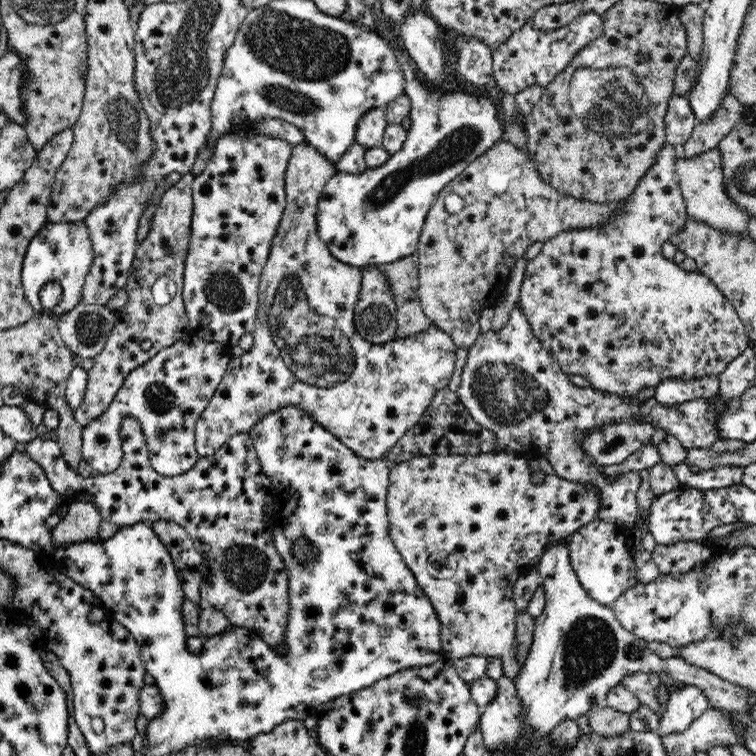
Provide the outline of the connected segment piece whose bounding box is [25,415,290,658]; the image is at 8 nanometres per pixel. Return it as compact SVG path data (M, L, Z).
M126 415L121 418L119 435L121 438L121 449L123 450L122 462L119 468L110 474L94 474L91 477L83 478L81 477L77 471L74 469L70 469L68 467L68 463L64 461L64 457L62 457L62 451L60 450L59 444L52 439L42 439L41 437L34 437L25 442L25 450L33 457L33 460L36 460L38 464L45 469L46 477L50 479L50 483L52 483L52 487L58 491L60 494L66 495L68 498L76 501L92 501L92 503L98 505L98 510L102 513L102 518L104 520L108 520L118 526L122 527L130 527L133 524L139 522L152 522L153 520L164 519L164 520L174 520L176 523L180 524L180 526L184 527L186 531L188 531L188 535L194 541L196 550L202 554L203 561L200 564L200 573L201 573L201 583L200 583L200 594L202 603L207 606L214 606L215 608L222 609L230 622L235 626L242 626L244 628L250 628L253 630L262 640L276 653L276 656L280 658L284 658L286 654L288 654L288 643L286 643L286 632L288 632L288 616L290 614L290 600L288 596L288 582L290 582L290 578L288 578L288 572L286 572L286 565L284 565L284 558L276 549L276 545L274 545L274 528L272 528L272 524L270 524L270 516L266 516L266 512L270 510L268 508L268 504L272 502L272 498L274 498L275 488L272 486L273 482L268 478L268 475L264 473L262 469L261 463L259 462L256 449L253 443L253 440L250 438L249 433L242 433L239 435L234 435L220 450L216 452L214 456L210 456L209 458L199 458L196 465L189 471L184 472L178 476L162 476L154 471L154 468L151 466L148 451L146 436L144 435L144 430L142 429L142 422L138 417L134 417L133 415Z

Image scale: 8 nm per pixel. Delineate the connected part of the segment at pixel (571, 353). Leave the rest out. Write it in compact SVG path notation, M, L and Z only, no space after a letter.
M666 142L656 153L654 162L646 169L646 172L638 181L637 187L623 199L616 203L617 207L609 216L609 219L597 224L597 227L578 227L559 232L556 236L542 243L540 253L525 266L523 281L519 294L519 309L531 326L534 337L540 341L547 351L566 374L580 374L592 383L592 388L602 390L617 396L637 396L638 390L647 386L658 386L664 377L682 377L688 380L690 377L703 377L704 375L720 375L727 366L746 348L750 346L749 337L744 324L740 321L734 303L714 284L714 281L700 270L686 271L680 268L673 259L666 259L662 255L664 242L670 240L678 232L686 228L689 215L678 185L676 176L676 150L674 145Z

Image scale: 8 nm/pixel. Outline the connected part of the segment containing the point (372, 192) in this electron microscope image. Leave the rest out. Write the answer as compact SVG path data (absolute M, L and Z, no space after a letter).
M406 54L398 56L406 77L404 92L412 101L412 110L409 114L412 126L407 130L402 150L391 155L380 167L368 167L362 174L337 172L325 182L320 200L317 202L316 224L319 237L326 243L332 256L343 263L361 268L366 265L390 264L406 256L415 255L426 216L439 192L505 134L501 121L496 118L496 108L491 101L483 96L477 99L465 93L448 93L442 92L442 89L432 89L419 76Z

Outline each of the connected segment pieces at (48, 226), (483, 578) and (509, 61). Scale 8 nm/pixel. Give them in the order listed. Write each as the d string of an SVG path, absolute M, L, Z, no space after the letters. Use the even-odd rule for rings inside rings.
M84 221L58 224L48 222L40 227L40 230L30 240L21 266L21 283L26 299L32 308L38 312L38 315L47 314L57 317L65 312L70 312L70 309L81 302L82 288L84 288L93 256L90 231L88 231ZM50 282L60 285L61 299L58 304L48 308L44 307L44 303L40 299L40 292Z
M490 453L488 454L452 454L448 456L416 456L404 463L390 465L389 481L390 486L387 492L386 507L388 507L389 520L389 535L392 536L395 547L401 554L406 566L412 571L414 578L420 585L420 588L425 593L430 605L432 605L437 619L440 623L440 642L442 645L443 655L450 659L466 658L466 656L483 656L484 658L498 658L501 660L503 668L503 676L514 681L520 672L522 672L523 662L518 657L518 641L516 641L516 620L519 610L516 609L516 602L513 598L512 588L514 583L520 576L531 572L532 566L539 562L542 551L550 543L555 543L557 540L568 540L573 532L576 532L583 524L597 518L599 509L599 494L595 494L593 488L585 486L585 484L576 484L558 478L555 474L548 475L544 478L543 485L534 486L530 481L531 471L528 462L525 459L516 457L516 455L508 455L505 453ZM444 552L454 554L456 558L456 572L446 579L438 579L432 577L432 564L428 558L434 558L432 554L440 554Z
M586 12L566 26L549 31L540 29L534 23L534 17L528 17L520 28L517 28L503 43L500 43L493 52L494 83L493 86L504 93L518 94L526 88L539 86L543 90L564 72L572 58L584 50L595 38L602 36L603 17Z

